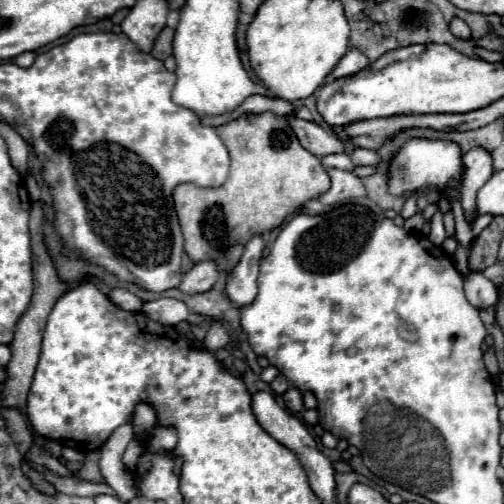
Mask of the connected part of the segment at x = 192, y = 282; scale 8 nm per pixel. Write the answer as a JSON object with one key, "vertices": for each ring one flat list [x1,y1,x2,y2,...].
{"vertices":[[212,261,196,263,188,273,184,273,184,277,178,285,178,291,184,295,204,293,216,285,218,277,220,277,220,273,216,271,216,265]]}

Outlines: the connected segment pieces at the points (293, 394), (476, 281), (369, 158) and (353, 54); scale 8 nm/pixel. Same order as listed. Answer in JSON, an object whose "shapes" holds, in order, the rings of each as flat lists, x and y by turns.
{"shapes":[[[290,387,290,389,284,393,284,403,286,403,286,407,288,407,292,413,300,413,300,411,304,409,302,393,300,393,296,387]],[[468,273,464,277,464,293,466,299,478,309,494,307,500,299,500,291,486,277,482,277,482,273]],[[354,149,348,155,354,165,376,165,380,161,376,151,370,151,370,149]],[[350,49,342,59,340,63,332,69,332,73,326,77,326,83,328,81,336,81,340,77,350,77,354,73,358,73,360,69,364,69,368,65,368,59,358,51,358,49]]]}

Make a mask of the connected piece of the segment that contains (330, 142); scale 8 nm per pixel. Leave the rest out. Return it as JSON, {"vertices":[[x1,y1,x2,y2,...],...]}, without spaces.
{"vertices":[[286,117,286,119,288,119,288,125,292,127,292,131,296,133,296,137,300,139,302,147,306,147,316,157,344,151,344,143,338,137,326,133,320,125,300,119,300,117]]}

